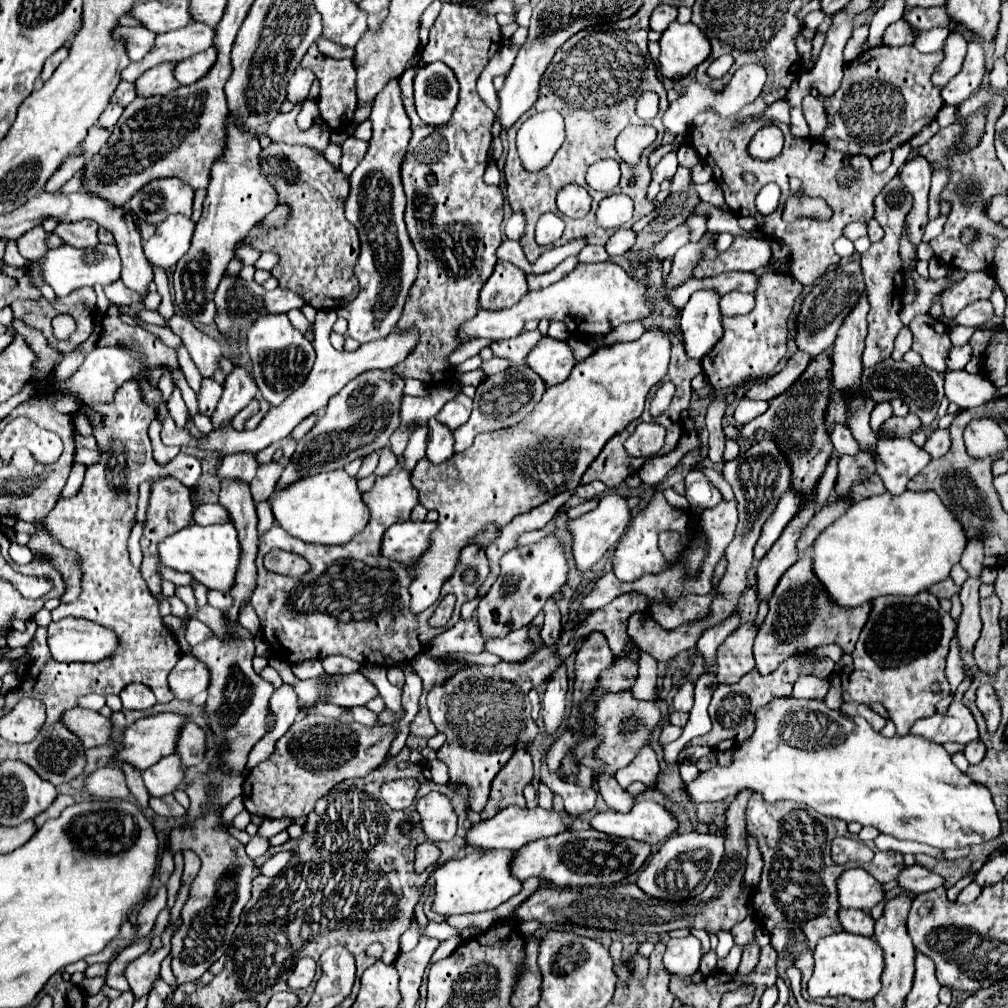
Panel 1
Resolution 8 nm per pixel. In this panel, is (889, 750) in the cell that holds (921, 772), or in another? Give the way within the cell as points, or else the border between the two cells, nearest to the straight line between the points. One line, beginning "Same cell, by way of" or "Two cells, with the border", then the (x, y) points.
Same cell, by way of (902, 764)

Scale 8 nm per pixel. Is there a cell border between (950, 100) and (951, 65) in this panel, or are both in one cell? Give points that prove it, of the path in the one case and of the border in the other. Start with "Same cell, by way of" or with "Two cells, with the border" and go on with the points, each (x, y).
Two cells, with the border (941, 89), (945, 88), (945, 86), (947, 86), (947, 84), (961, 71), (963, 62), (965, 61), (965, 56), (968, 52), (968, 43)

